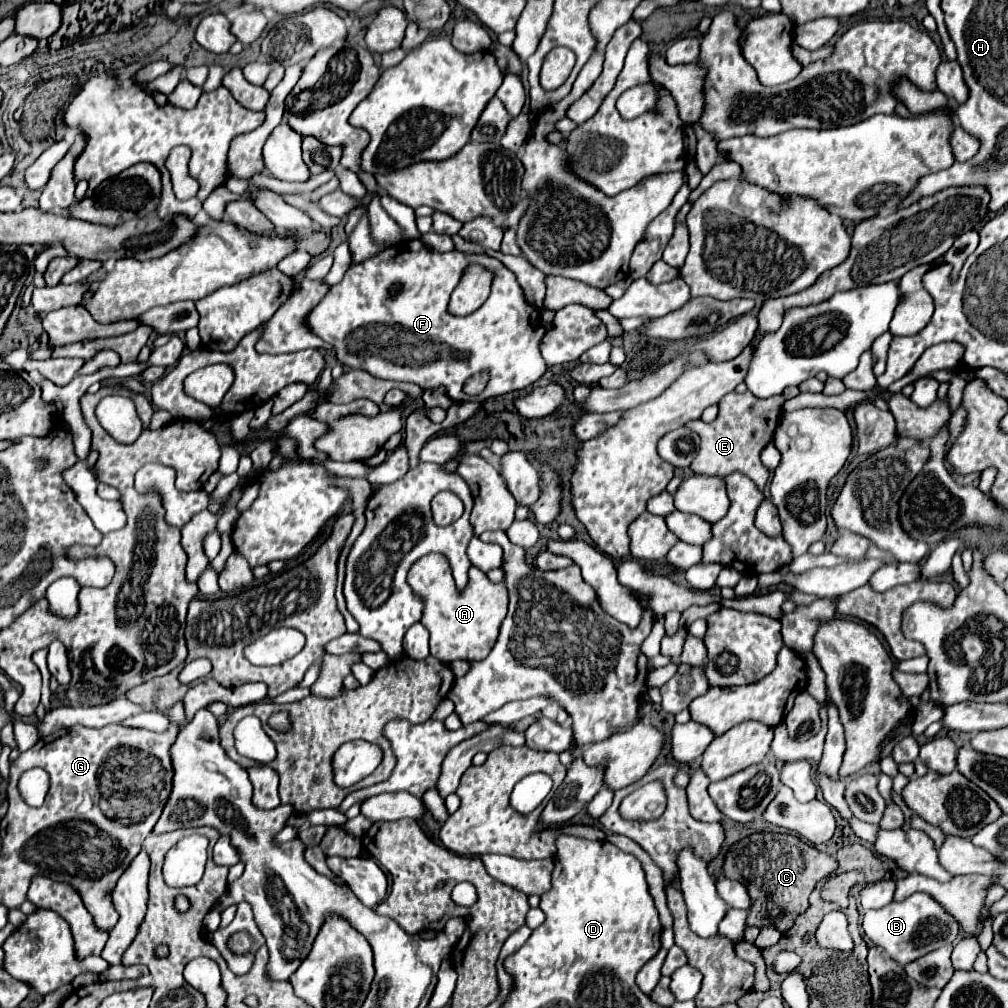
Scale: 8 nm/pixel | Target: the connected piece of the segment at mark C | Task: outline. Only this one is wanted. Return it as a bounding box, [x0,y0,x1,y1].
[723,832,837,932]

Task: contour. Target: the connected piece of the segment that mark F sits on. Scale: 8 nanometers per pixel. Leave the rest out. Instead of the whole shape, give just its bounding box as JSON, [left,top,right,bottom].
[307,240,547,402]

